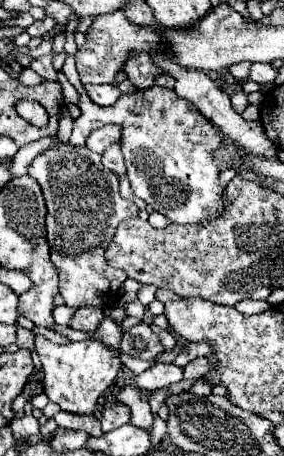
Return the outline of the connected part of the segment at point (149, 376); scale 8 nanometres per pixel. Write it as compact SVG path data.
M159 363L137 375L135 385L145 391L155 391L161 387L169 387L171 383L177 383L181 379L183 379L183 367L177 367L175 363L167 363L167 365Z

